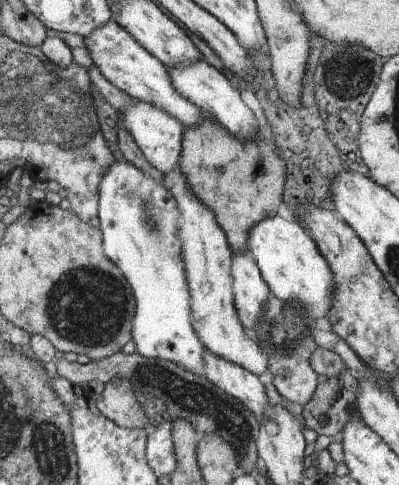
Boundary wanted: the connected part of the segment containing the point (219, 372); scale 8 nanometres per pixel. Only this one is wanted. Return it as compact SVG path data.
M204 349L202 375L226 394L244 403L260 420L269 399L257 374Z

